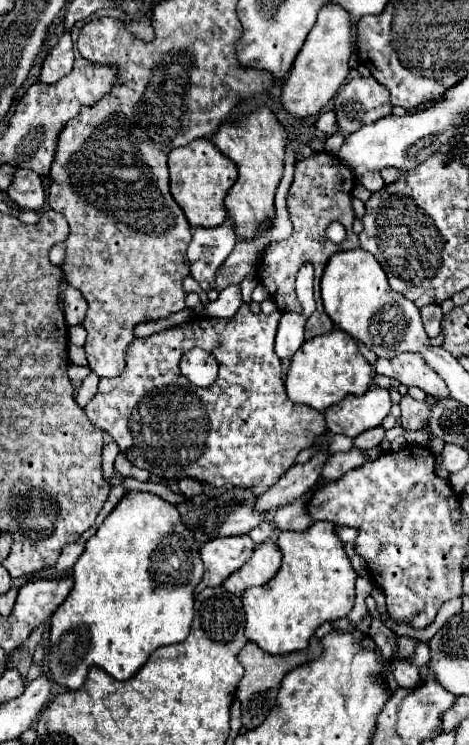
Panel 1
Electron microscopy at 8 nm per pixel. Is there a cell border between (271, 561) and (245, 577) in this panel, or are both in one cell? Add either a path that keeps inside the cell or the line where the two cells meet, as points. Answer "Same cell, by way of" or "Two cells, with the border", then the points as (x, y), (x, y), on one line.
Same cell, by way of (258, 567)

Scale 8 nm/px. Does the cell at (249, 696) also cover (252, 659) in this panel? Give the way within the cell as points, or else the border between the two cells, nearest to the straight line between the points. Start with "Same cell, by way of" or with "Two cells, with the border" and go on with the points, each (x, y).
Same cell, by way of (252, 678)

